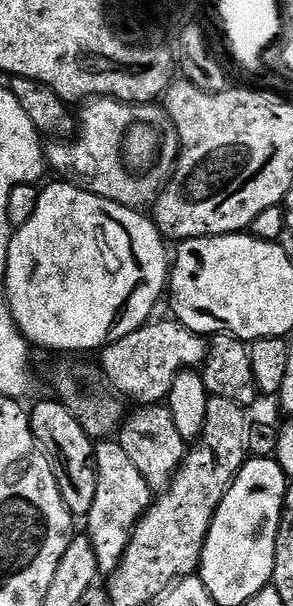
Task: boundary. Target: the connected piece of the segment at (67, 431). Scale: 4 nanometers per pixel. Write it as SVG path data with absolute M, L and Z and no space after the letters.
M50 399L43 400L35 409L30 409L31 429L49 466L55 471L65 506L72 517L86 518L89 510L93 510L93 498L97 496L93 441L85 434L81 422L77 422L77 418L73 418L73 414L69 414L69 410L58 399Z

